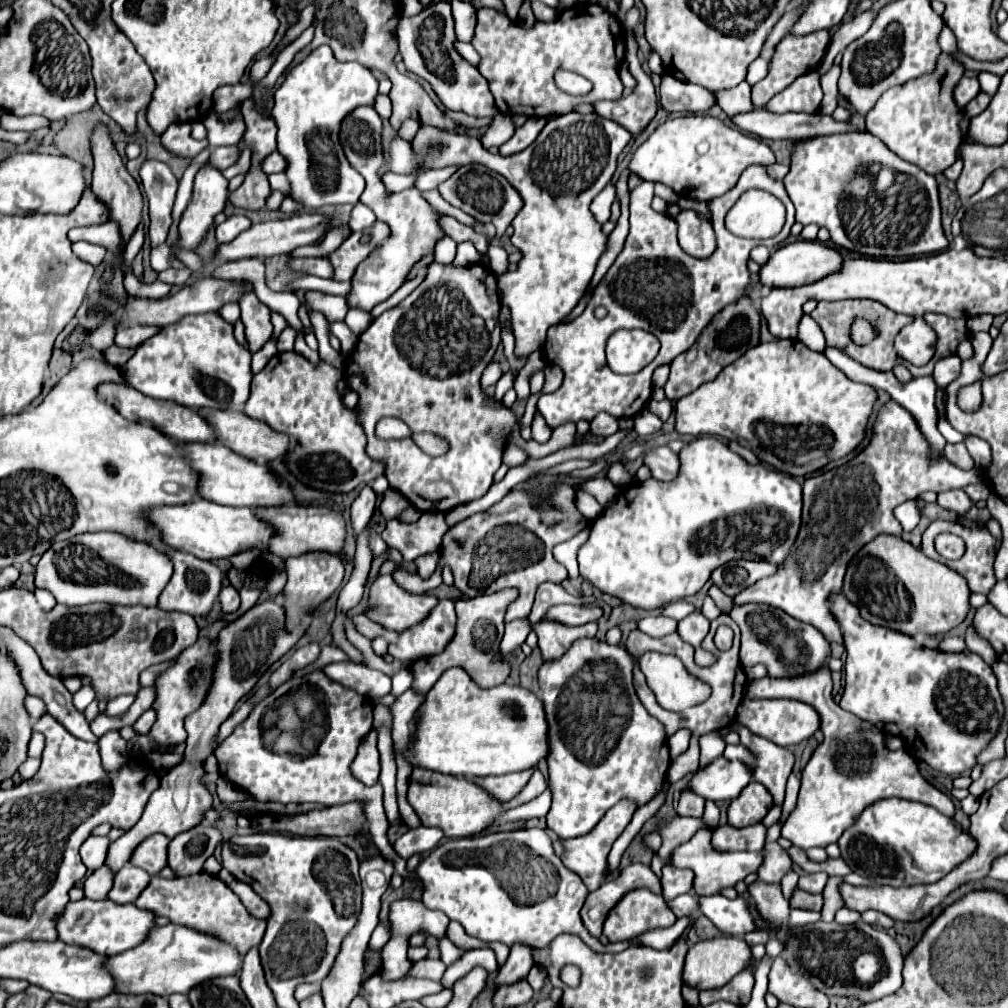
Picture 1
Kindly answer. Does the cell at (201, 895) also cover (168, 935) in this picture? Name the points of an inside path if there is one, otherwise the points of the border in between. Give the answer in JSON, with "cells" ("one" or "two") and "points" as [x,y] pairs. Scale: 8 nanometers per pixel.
{"cells":"two","points":[[171,923],[187,926],[207,935],[207,937],[214,937],[219,939],[219,941],[227,942],[227,945],[231,945]]}

